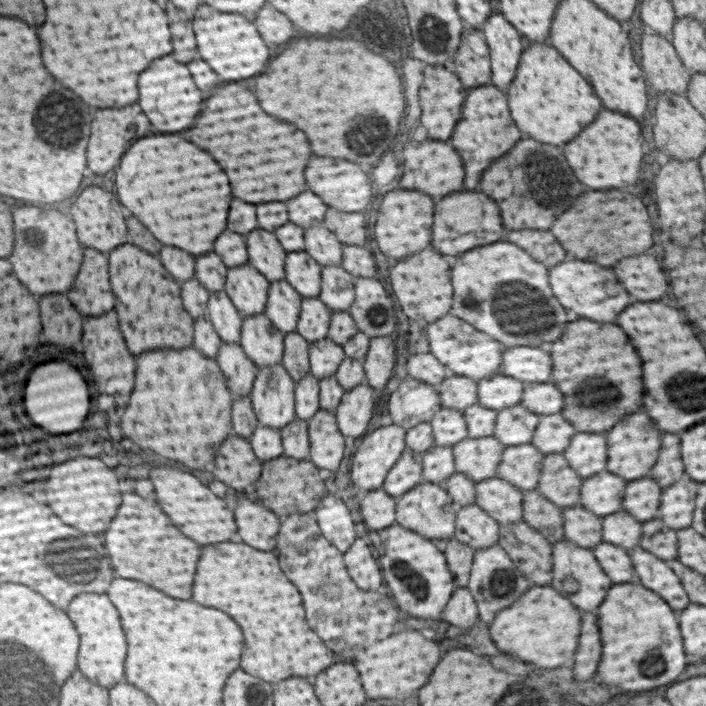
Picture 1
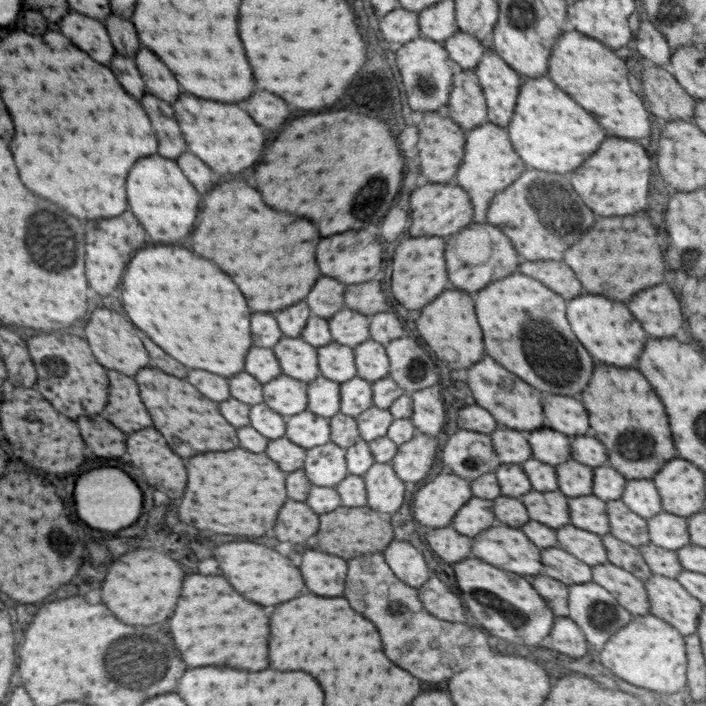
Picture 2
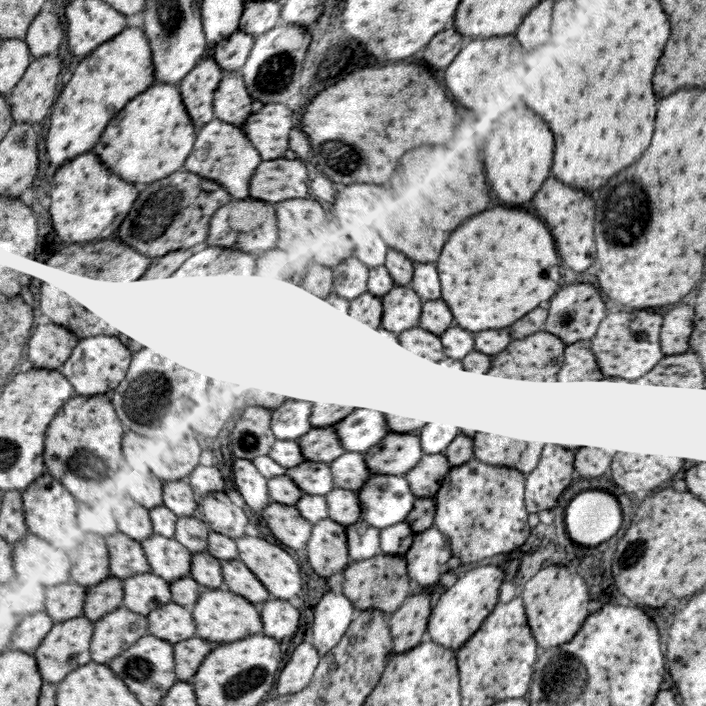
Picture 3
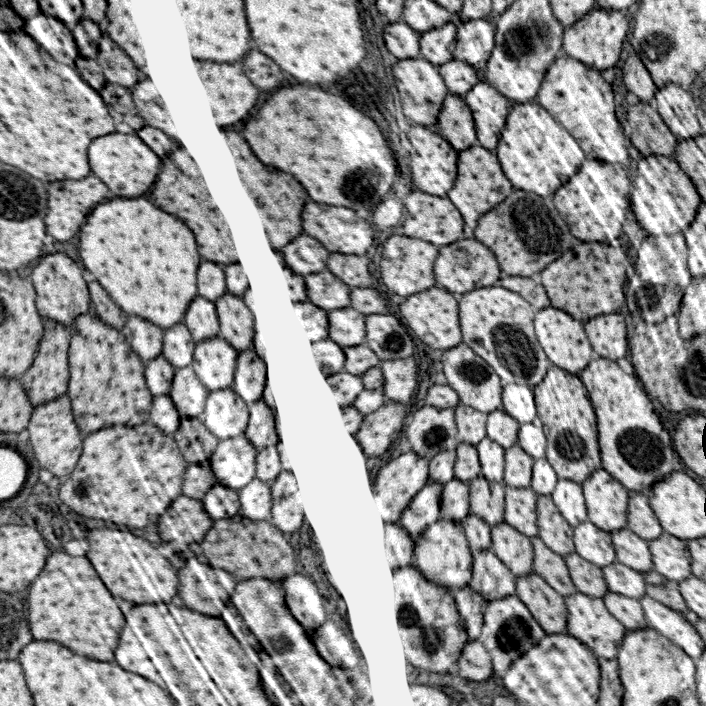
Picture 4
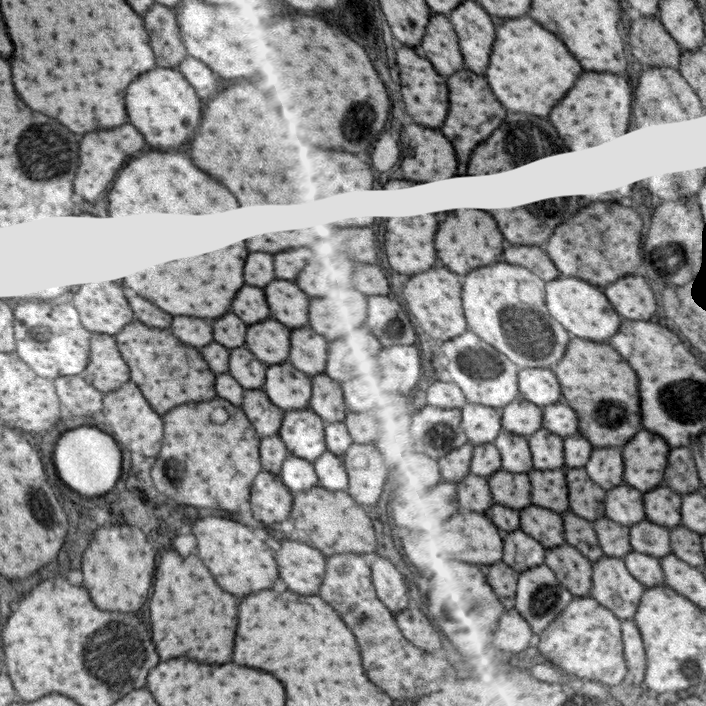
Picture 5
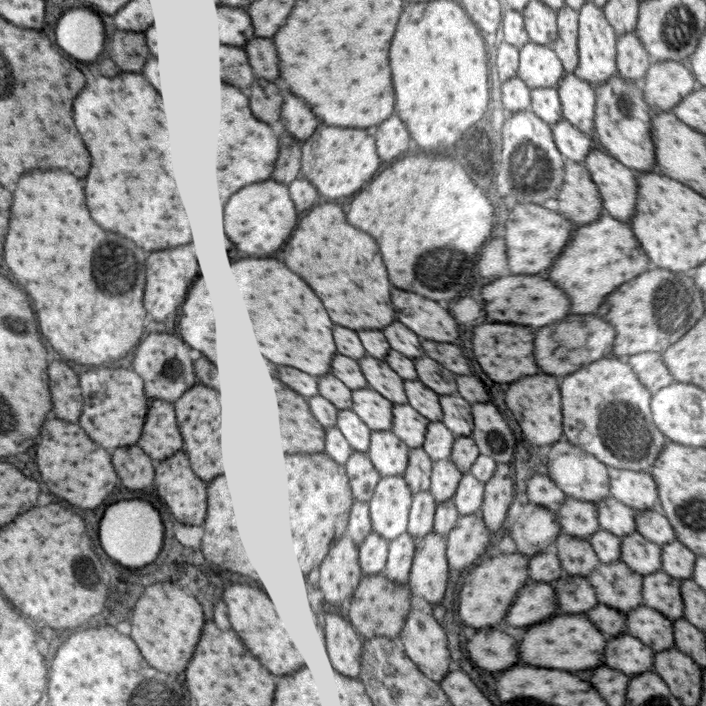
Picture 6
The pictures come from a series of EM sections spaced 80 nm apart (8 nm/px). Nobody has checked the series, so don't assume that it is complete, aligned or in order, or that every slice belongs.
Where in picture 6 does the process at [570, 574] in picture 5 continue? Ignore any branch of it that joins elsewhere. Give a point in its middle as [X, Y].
[683, 677]

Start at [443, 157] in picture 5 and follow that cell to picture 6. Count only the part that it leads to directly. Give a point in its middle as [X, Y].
[519, 300]

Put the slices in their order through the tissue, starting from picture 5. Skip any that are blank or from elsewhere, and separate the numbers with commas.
5, 4, 2, 1, 3, 6

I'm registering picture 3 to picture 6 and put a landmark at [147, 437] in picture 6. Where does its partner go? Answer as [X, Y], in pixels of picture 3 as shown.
[594, 371]

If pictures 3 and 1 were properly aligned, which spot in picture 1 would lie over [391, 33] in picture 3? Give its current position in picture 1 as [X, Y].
[325, 7]

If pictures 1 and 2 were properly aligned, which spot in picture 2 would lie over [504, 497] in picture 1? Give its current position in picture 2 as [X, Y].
[583, 540]

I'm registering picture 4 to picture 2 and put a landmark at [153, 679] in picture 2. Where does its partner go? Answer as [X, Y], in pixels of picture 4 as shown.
[0, 643]

